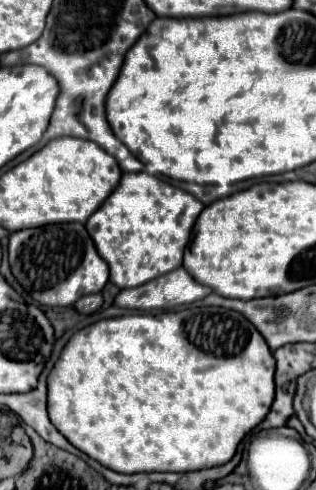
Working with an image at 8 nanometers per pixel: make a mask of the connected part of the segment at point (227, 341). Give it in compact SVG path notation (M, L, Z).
M189 307L171 313L159 315L125 315L113 319L101 319L81 331L77 331L69 343L65 345L59 361L55 363L53 371L49 373L47 387L49 387L49 419L61 433L67 437L71 445L87 453L91 459L99 461L101 465L121 471L121 473L151 473L151 471L185 471L185 469L205 469L209 465L223 465L229 461L241 439L257 427L269 413L271 403L275 399L275 357L261 337L261 333L251 325L237 311L229 311L223 307Z

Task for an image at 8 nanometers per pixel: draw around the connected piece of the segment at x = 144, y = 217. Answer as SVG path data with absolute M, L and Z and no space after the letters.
M143 171L141 173L123 173L119 187L107 197L107 201L101 205L101 209L97 209L97 213L93 213L89 217L85 227L95 241L99 255L109 263L111 281L121 289L129 289L129 287L143 285L145 281L151 281L159 275L165 275L165 273L181 267L183 251L189 243L191 229L193 229L199 213L203 211L203 207L205 205L199 199L195 199L191 193L185 193L179 187L171 187L167 181L161 181L155 175L143 173Z

